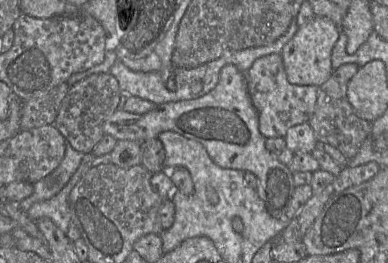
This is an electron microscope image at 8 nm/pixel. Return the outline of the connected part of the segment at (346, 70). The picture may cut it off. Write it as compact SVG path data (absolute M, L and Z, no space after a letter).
M344 64L333 71L330 78L319 87L315 111L308 121L318 142L335 147L348 160L358 153L372 129L371 122L355 114L347 98L348 83L359 68L356 64Z

